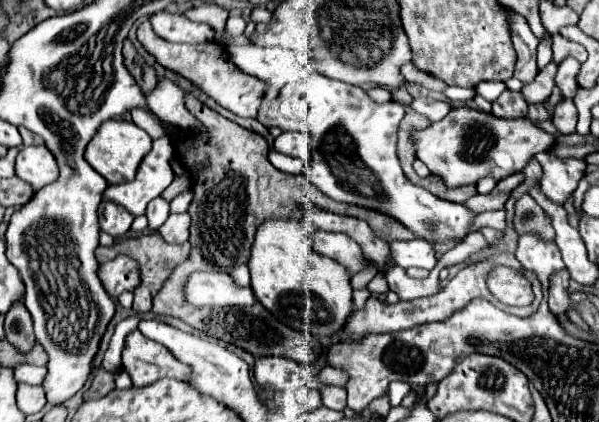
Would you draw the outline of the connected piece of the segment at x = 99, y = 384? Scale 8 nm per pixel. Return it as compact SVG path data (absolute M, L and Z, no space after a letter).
M94 368L94 380L92 380L92 388L88 388L84 392L84 400L92 400L92 398L102 398L108 392L112 392L114 386L114 374L106 372L104 368Z

